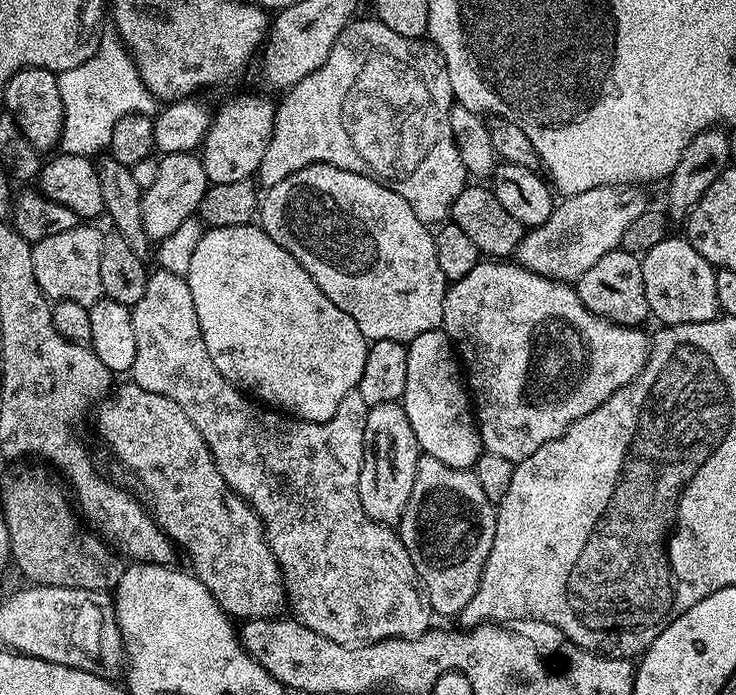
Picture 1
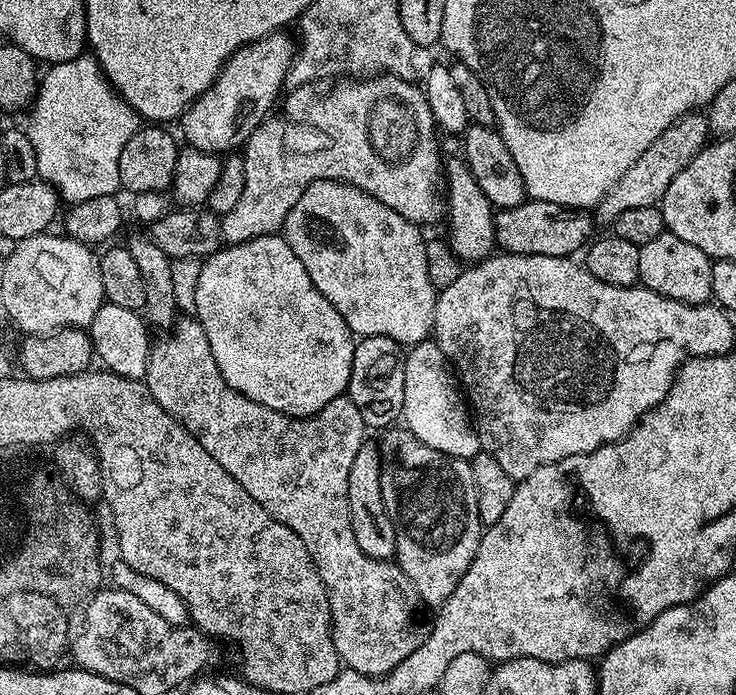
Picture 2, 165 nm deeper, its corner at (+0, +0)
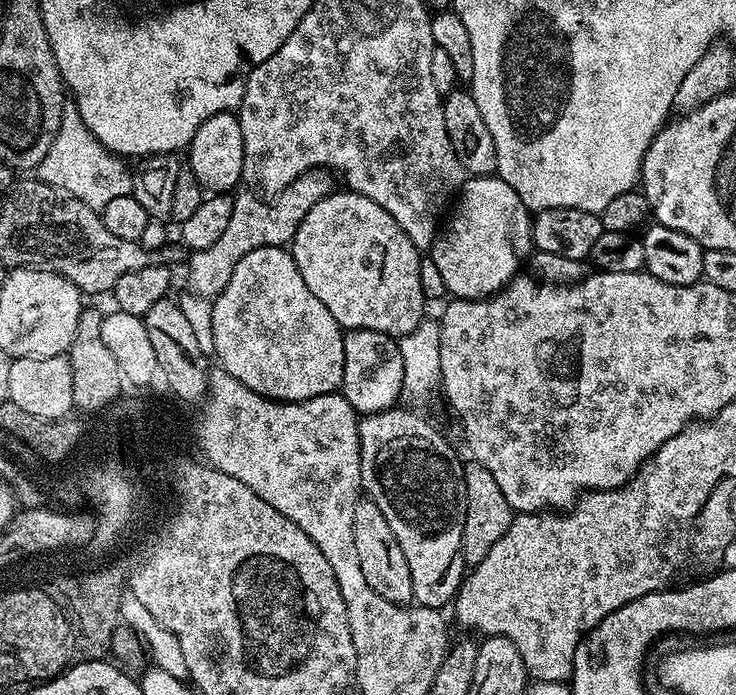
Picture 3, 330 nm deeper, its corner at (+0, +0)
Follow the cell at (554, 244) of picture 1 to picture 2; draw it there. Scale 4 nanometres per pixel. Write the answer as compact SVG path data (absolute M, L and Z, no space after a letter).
M693 110L686 115L678 117L669 128L662 130L650 146L646 146L646 151L614 182L611 190L604 193L598 205L598 216L604 219L604 222L611 222L622 214L622 210L630 210L634 206L657 206L660 199L666 194L666 186L674 182L678 170L687 166L693 158L700 153L709 139L708 117L699 111Z

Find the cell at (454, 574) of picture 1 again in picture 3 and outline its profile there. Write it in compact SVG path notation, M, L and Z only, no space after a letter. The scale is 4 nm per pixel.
M403 407L387 408L384 412L367 413L360 420L360 482L367 499L382 510L390 530L394 530L394 538L398 538L398 546L402 546L402 554L406 554L406 566L410 566L410 582L412 583L412 600L419 607L443 609L443 604L451 605L461 583L466 575L466 565L462 554L462 526L466 522L466 486L464 485L464 464L456 457L454 449L448 445L448 440L432 424L427 424L420 416L412 412L403 412Z

